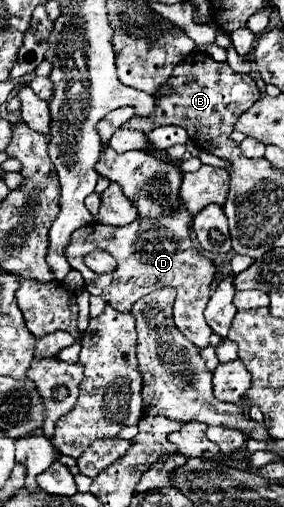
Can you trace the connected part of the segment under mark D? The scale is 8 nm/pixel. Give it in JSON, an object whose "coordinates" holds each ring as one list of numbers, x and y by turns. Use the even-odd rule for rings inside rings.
{"coordinates":[[184,206,176,208,172,214,164,214,156,220,152,218,136,218,128,226,102,226,100,222,92,222,84,228,78,228,68,246,66,246,66,260,74,270,78,270,86,282,86,290,90,294,102,296,114,310,118,312,130,312,132,304,146,296,148,292,154,292,160,286,172,286,178,290,176,302,174,302,174,322,176,328,192,340,198,348,210,346,210,326,204,320,204,308,210,298,210,284,218,274,218,268,214,262,200,254,198,248,194,248,194,242,190,238,190,226,192,216,184,210],[92,248,106,250,118,260,118,270,110,274,94,274,86,268,84,256,92,252]]}

